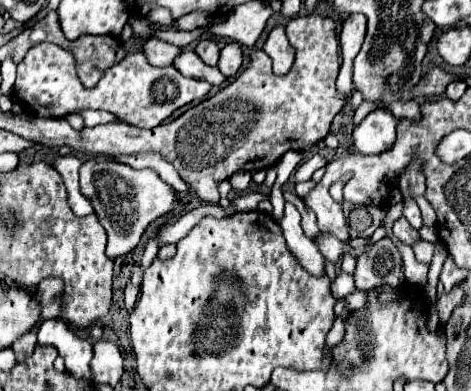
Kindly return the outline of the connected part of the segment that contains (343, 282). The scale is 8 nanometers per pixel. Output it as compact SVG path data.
M341 272L335 280L333 280L331 290L333 290L335 298L345 298L347 294L353 294L357 288L355 288L355 280L353 280L353 276Z

